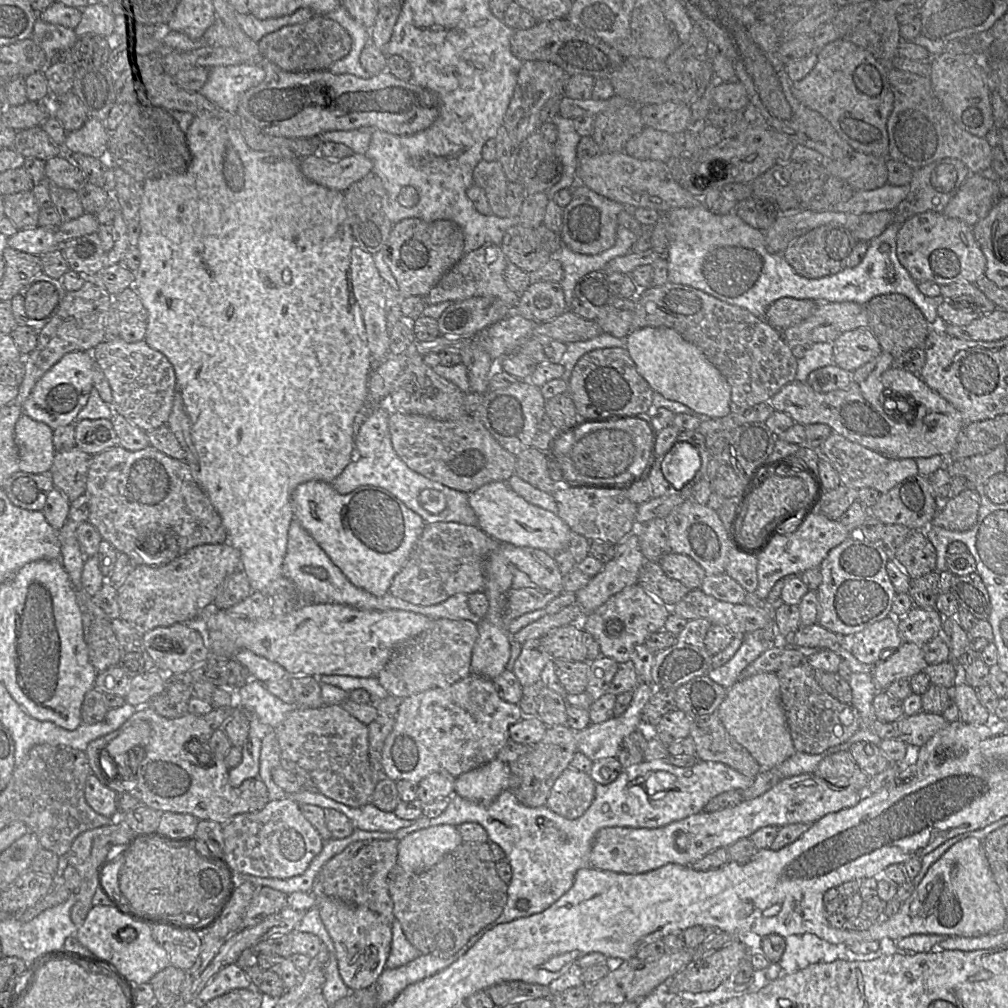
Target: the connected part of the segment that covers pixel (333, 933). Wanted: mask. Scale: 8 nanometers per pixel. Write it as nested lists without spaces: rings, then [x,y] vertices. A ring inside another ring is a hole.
[[[329,896],[320,899],[317,908],[333,941],[338,970],[346,986],[352,990],[359,990],[376,984],[386,968],[386,961],[391,950],[392,931],[388,922],[365,907]]]

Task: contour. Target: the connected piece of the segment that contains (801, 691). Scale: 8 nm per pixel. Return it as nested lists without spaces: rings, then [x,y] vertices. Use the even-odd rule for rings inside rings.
[[[806,663],[778,670],[781,704],[784,709],[795,750],[807,754],[820,754],[840,745],[865,727],[865,721],[852,706],[840,703],[816,681],[814,670]]]

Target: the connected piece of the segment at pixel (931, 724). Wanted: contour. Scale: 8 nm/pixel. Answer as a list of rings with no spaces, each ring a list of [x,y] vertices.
[[[920,711],[912,716],[904,715],[895,724],[897,739],[905,742],[911,750],[916,750],[949,723],[941,714]]]

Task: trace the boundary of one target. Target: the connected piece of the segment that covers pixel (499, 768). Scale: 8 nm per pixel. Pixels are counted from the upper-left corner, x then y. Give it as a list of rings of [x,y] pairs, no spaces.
[[[495,758],[458,776],[454,784],[454,793],[474,802],[489,804],[501,792],[510,789],[510,779],[508,763]]]

